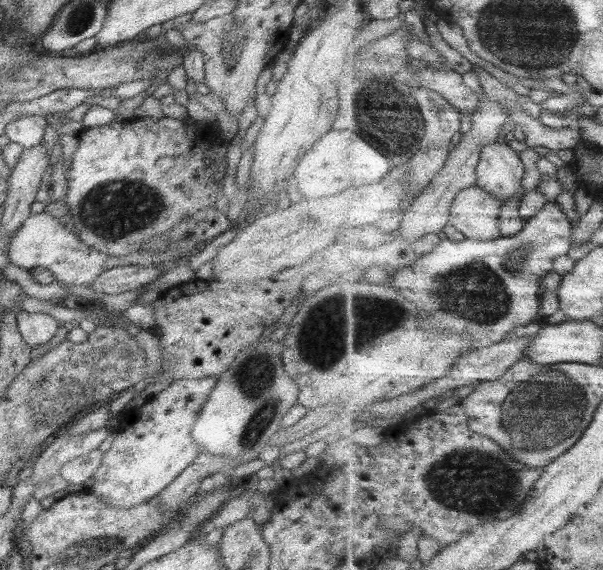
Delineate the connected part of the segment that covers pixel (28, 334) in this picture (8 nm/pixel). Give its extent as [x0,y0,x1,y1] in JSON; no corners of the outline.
[16,310,60,348]

